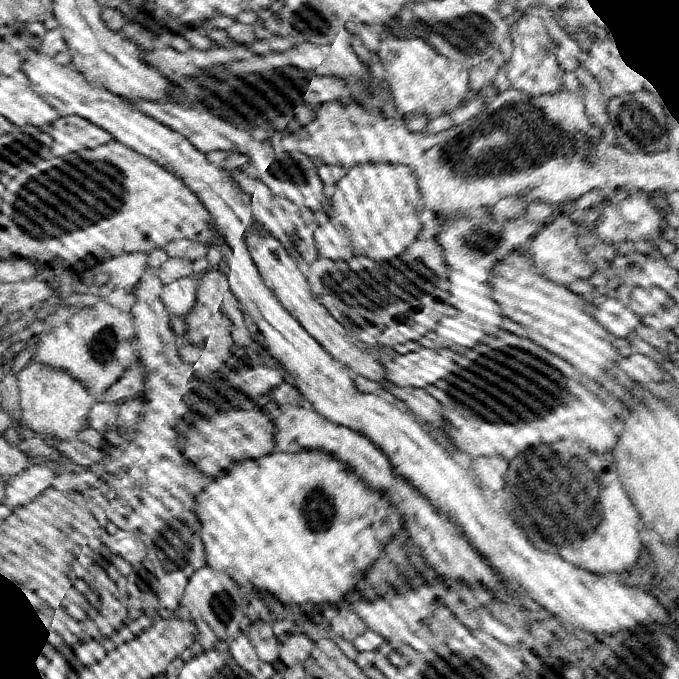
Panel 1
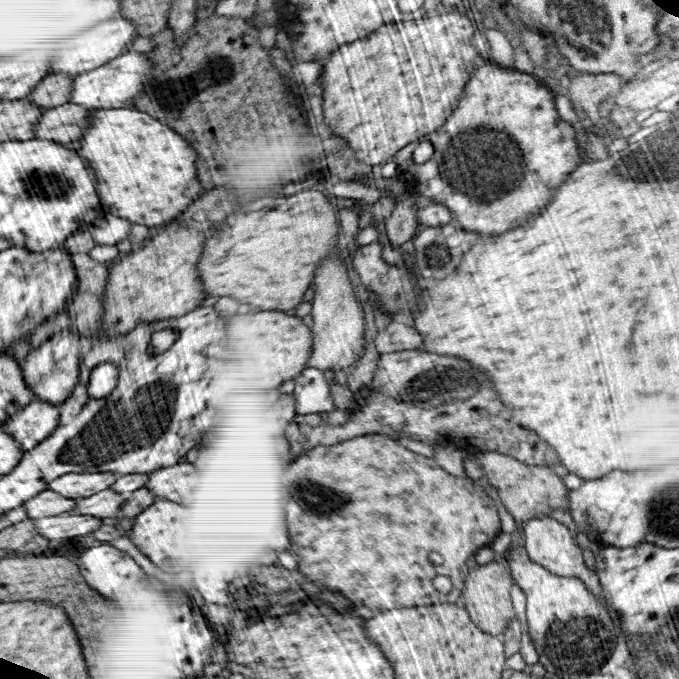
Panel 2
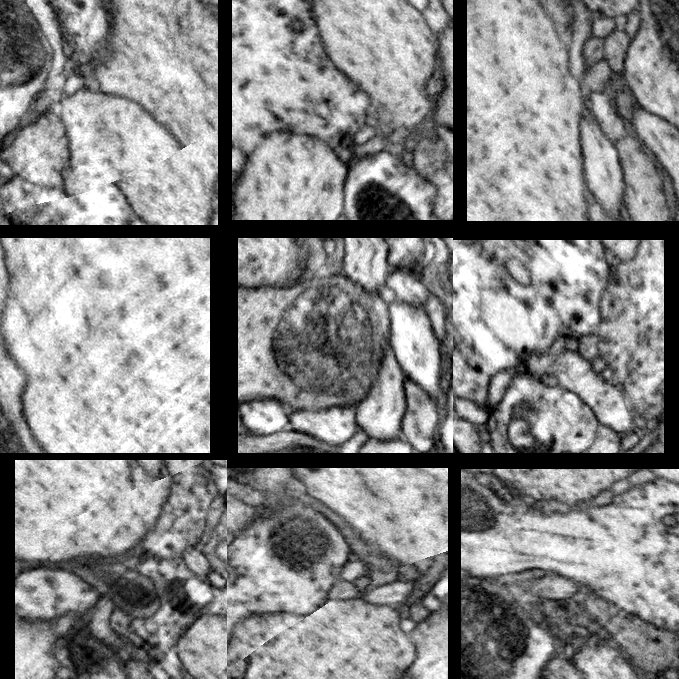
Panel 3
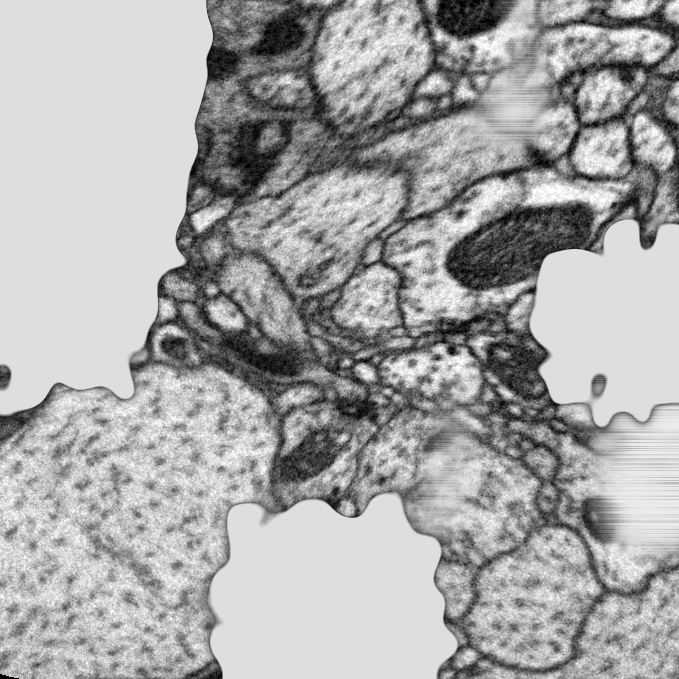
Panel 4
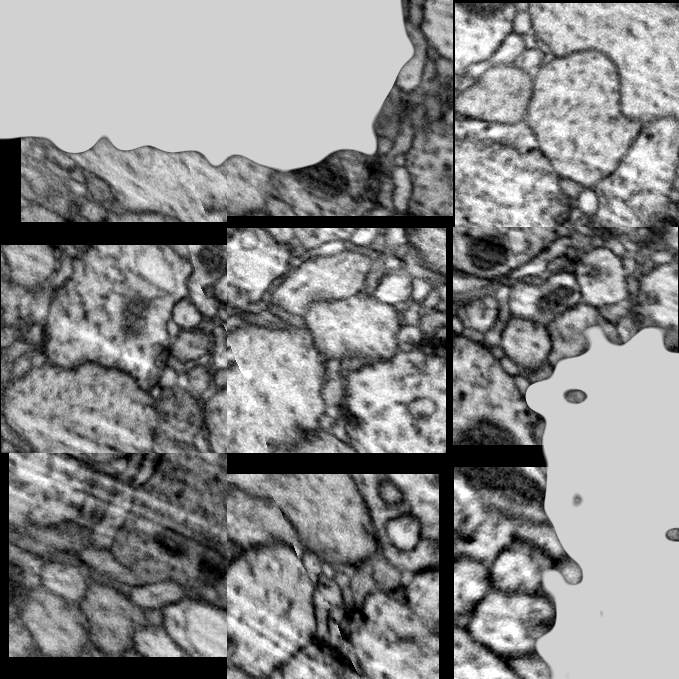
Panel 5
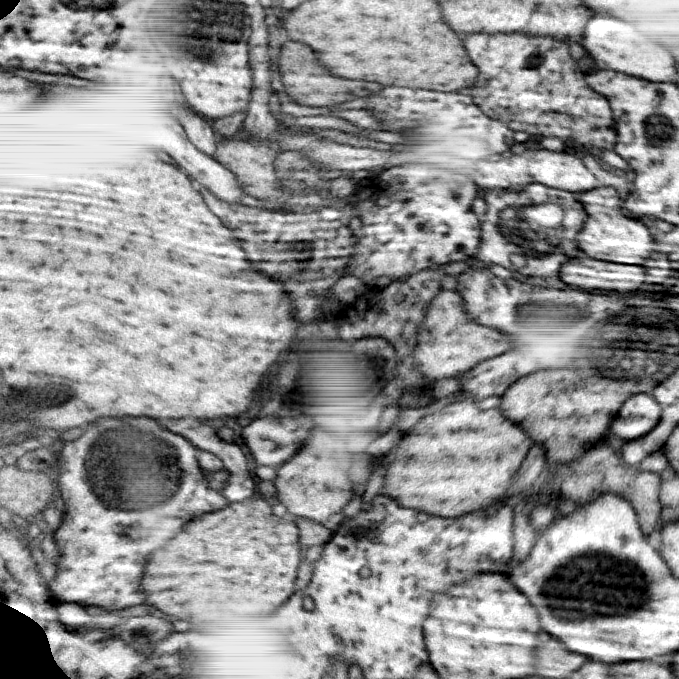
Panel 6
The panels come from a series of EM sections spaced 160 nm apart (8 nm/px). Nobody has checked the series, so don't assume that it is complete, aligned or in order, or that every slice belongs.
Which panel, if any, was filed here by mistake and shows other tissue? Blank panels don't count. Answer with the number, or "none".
1

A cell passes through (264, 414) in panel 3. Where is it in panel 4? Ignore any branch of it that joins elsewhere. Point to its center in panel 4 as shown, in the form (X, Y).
(554, 133)

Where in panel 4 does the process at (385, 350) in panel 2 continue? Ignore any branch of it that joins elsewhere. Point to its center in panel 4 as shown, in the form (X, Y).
(307, 393)

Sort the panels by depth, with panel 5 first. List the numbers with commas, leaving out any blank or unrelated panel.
5, 2, 4, 6, 3

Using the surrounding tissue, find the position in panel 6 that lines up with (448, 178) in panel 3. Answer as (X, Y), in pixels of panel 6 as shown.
(630, 494)

